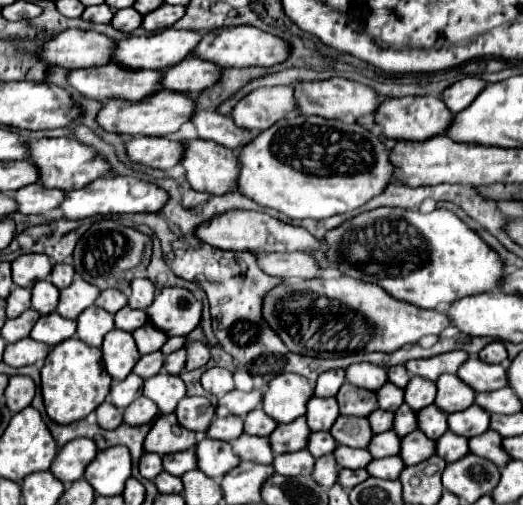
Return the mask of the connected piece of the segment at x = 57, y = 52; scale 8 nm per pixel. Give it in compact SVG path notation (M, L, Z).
M67 29L43 45L39 57L67 69L101 67L111 63L115 41L97 31Z

